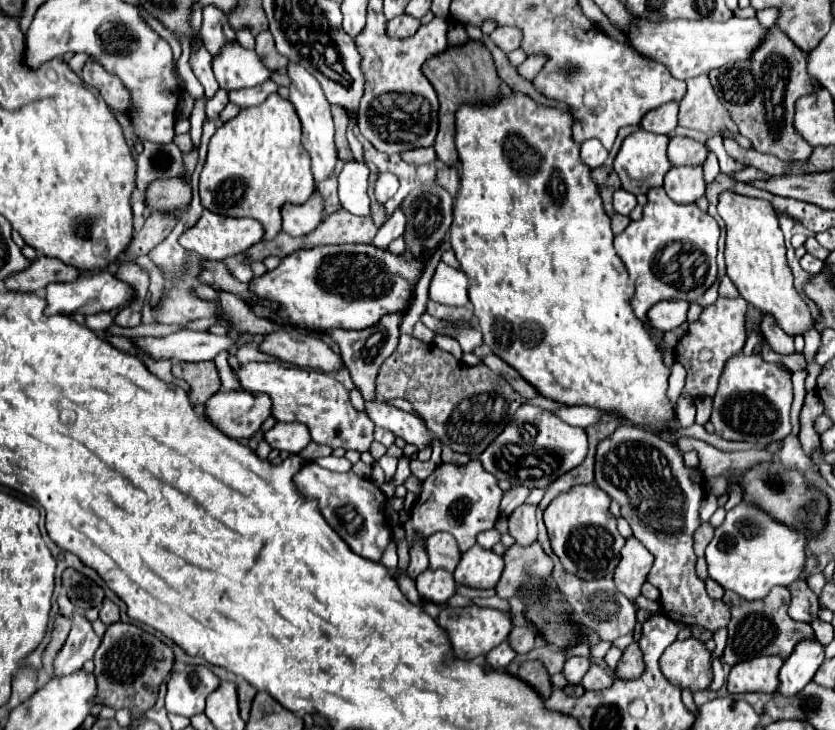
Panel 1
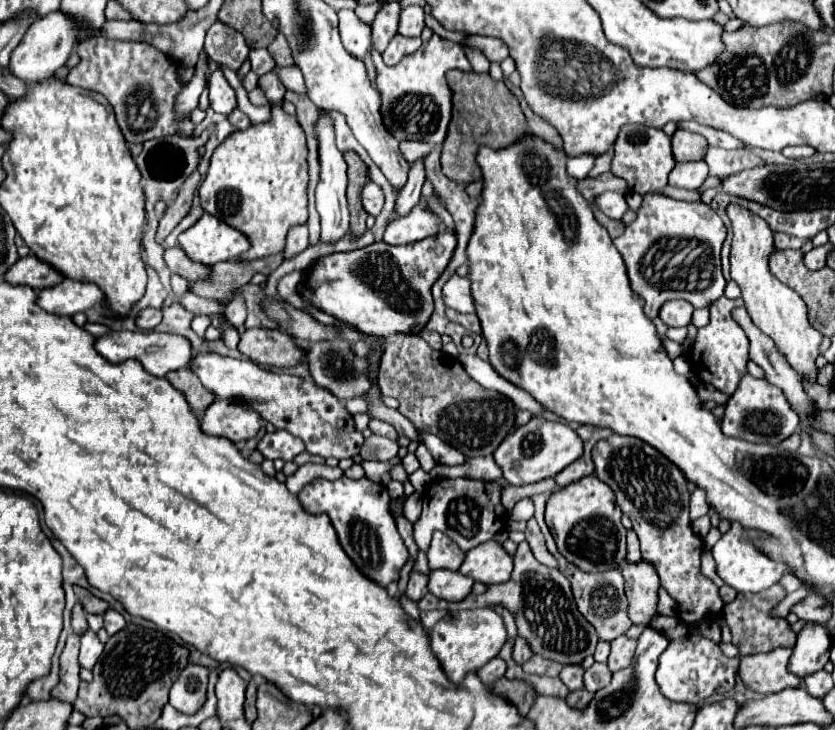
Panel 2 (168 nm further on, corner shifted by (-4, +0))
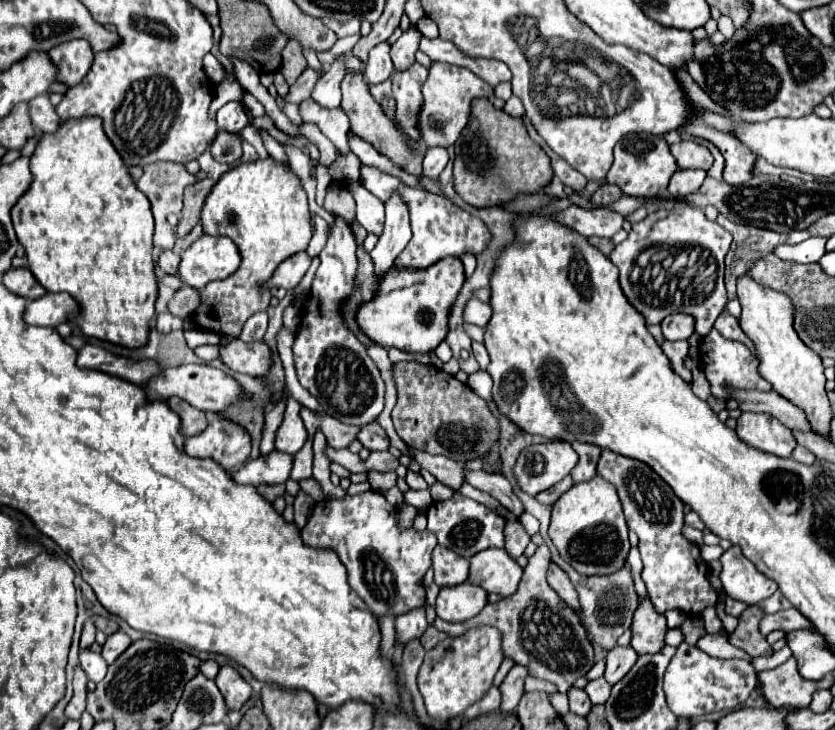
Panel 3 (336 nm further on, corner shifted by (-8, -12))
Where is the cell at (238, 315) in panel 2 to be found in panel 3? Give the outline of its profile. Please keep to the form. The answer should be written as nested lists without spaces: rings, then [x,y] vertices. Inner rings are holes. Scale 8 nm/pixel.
[[[307,251],[295,253],[289,259],[285,259],[277,271],[273,273],[273,277],[269,279],[261,288],[271,289],[272,287],[283,287],[283,289],[293,289],[299,285],[299,281],[303,279],[305,271],[311,265],[311,257]]]

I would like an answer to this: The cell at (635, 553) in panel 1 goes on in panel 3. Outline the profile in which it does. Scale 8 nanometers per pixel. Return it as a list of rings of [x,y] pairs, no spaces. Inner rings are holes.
[[[645,595],[639,601],[639,607],[635,609],[633,623],[631,623],[631,647],[643,655],[643,653],[657,653],[665,643],[663,637],[667,633],[665,615],[657,613],[651,605],[651,599]]]

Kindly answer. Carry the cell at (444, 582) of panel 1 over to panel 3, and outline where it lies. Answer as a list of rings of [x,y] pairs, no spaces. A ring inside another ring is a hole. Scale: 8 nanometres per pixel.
[[[469,581],[443,587],[437,595],[437,615],[443,621],[461,623],[465,619],[475,617],[487,603],[487,593],[479,589],[479,585],[471,585]]]

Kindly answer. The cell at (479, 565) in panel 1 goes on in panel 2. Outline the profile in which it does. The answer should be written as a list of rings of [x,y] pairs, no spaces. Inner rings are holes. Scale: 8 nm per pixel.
[[[485,541],[475,549],[467,551],[465,561],[459,569],[463,575],[473,577],[485,585],[505,583],[513,571],[513,559],[497,541]]]

